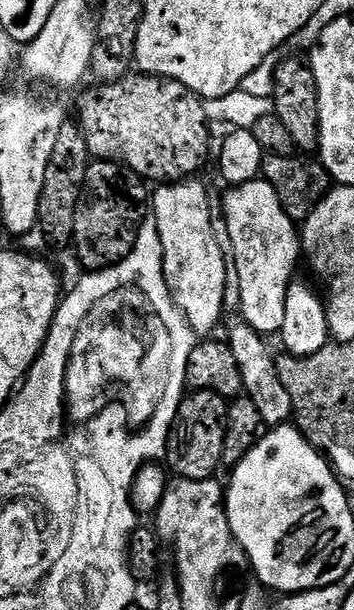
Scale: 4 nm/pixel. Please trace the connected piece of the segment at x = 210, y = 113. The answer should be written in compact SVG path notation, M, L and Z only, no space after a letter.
M295 57L299 59L279 59L275 68L275 88L271 90L271 99L265 97L253 97L249 93L245 93L242 89L233 93L225 93L225 97L217 97L216 99L206 100L203 104L208 120L212 124L224 123L227 129L252 129L261 117L275 114L285 129L289 131L289 137L294 141L296 148L303 153L311 153L318 148L319 145L319 114L317 113L317 83L313 77L313 69L310 62L303 57Z

